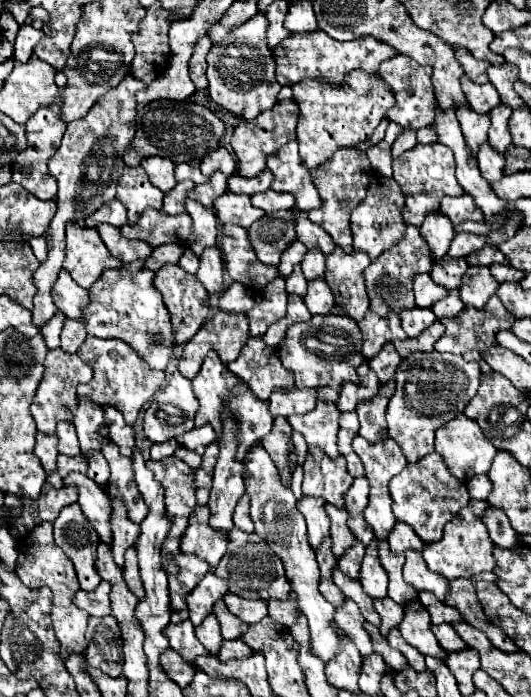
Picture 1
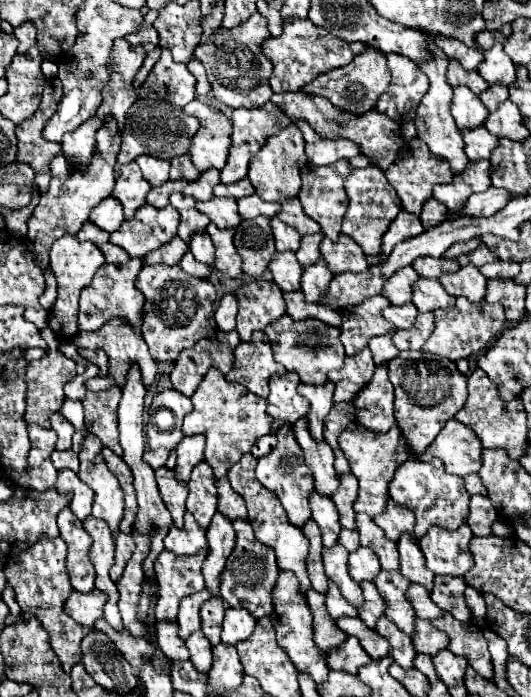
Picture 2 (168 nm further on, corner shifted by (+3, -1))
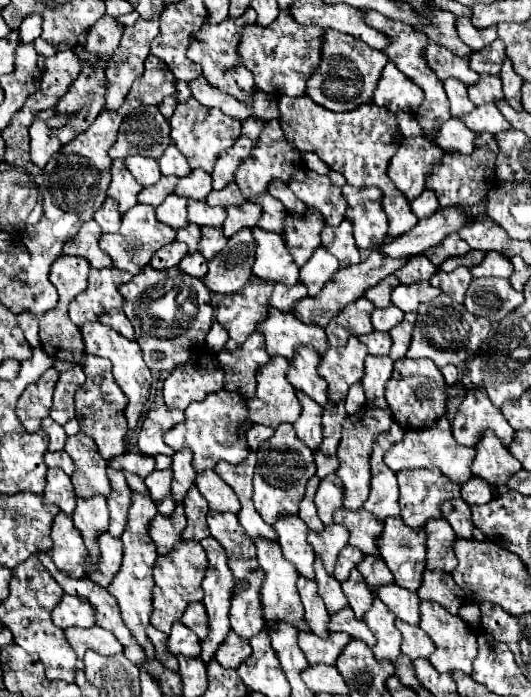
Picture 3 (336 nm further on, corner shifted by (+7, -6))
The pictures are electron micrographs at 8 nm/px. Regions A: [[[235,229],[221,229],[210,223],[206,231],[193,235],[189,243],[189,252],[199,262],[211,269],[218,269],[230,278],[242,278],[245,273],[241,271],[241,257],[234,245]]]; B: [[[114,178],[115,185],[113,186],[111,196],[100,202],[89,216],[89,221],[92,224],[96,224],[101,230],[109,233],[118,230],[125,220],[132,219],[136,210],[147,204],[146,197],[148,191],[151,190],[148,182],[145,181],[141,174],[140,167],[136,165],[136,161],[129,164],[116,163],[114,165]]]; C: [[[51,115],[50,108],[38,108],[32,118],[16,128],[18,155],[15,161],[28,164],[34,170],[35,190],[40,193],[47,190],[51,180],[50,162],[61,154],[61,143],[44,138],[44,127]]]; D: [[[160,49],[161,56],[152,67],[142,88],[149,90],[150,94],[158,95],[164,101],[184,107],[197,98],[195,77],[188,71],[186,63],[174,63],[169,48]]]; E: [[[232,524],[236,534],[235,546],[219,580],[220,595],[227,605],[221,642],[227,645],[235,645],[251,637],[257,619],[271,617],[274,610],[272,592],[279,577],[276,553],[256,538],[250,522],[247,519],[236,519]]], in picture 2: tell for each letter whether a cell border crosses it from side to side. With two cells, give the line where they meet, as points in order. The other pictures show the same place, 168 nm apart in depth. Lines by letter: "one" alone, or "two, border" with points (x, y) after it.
A: two, border (206, 230), (213, 241), (215, 267)
B: two, border (111, 196), (120, 203), (125, 219)
C: one
D: one
E: two, border (227, 607), (245, 608), (256, 619)

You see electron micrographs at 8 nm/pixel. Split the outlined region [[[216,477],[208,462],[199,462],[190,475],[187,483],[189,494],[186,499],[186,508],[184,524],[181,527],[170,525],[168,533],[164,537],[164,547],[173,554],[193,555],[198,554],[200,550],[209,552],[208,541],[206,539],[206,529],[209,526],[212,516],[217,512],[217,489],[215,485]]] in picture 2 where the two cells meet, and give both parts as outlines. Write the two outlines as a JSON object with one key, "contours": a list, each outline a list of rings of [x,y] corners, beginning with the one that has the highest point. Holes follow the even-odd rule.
{"contours":[[[[199,462],[187,483],[189,494],[186,499],[187,511],[192,514],[197,524],[207,529],[212,516],[217,512],[216,477],[208,462]]],[[[188,511],[185,512],[184,524],[181,527],[169,526],[163,544],[165,549],[178,555],[190,556],[198,554],[200,550],[209,552],[206,529],[197,524],[195,518]]]]}

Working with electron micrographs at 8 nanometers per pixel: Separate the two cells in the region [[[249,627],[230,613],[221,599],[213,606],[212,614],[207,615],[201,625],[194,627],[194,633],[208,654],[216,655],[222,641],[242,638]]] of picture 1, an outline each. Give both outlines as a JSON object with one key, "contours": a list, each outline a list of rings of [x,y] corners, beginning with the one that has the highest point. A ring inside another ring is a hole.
{"contours":[[[[223,599],[217,601],[213,606],[212,615],[215,615],[219,623],[221,637],[223,640],[233,640],[242,638],[243,633],[247,632],[250,625],[243,624],[238,617],[229,612]]],[[[207,615],[201,625],[194,627],[194,633],[200,644],[207,649],[208,654],[219,653],[221,642],[224,640],[221,637],[219,623],[216,621],[215,615]]]]}

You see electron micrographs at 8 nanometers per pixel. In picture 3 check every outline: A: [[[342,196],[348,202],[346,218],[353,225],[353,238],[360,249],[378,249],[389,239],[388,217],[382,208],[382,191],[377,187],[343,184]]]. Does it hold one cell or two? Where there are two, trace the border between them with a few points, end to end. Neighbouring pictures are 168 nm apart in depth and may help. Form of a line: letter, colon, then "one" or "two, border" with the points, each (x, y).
A: one

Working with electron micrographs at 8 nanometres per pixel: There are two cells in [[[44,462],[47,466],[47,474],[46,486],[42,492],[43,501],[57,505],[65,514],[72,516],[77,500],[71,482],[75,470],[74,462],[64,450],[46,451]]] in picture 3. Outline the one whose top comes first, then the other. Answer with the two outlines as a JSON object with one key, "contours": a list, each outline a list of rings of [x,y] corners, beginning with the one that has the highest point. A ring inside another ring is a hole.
{"contours":[[[[46,451],[44,462],[47,468],[60,468],[66,475],[72,476],[75,470],[74,462],[66,451]]],[[[47,468],[46,486],[42,497],[45,503],[57,505],[67,515],[72,516],[75,511],[77,496],[71,476],[66,475],[60,468]]]]}

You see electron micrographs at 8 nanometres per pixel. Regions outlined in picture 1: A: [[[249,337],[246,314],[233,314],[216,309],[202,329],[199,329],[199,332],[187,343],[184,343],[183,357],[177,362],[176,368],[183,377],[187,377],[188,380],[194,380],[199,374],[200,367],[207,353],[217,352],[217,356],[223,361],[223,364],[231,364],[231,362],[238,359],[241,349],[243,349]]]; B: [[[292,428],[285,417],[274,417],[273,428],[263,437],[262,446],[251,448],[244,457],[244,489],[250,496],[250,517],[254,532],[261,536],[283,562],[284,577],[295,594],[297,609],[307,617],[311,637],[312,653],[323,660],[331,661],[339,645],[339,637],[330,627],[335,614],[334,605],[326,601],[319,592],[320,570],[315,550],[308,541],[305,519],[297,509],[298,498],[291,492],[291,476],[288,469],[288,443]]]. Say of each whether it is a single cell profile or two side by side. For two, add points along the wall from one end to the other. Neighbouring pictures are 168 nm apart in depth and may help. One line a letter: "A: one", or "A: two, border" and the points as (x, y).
A: one
B: two, border (262, 446), (274, 462), (281, 481), (289, 488)

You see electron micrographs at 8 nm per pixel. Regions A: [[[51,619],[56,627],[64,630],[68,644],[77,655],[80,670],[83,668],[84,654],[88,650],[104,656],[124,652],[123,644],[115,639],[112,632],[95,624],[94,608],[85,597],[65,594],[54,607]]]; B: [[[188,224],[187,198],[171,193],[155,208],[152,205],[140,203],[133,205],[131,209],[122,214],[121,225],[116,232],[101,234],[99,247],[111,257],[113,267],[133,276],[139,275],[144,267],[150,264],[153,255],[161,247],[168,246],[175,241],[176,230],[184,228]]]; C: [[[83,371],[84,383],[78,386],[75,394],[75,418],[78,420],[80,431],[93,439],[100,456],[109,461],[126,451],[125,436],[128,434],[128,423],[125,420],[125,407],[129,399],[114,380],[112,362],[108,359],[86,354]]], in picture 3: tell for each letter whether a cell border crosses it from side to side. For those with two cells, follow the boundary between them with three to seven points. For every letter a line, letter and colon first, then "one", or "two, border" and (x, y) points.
A: two, border (95, 624), (88, 627), (73, 625), (63, 629)
B: two, border (155, 208), (155, 216), (175, 230)
C: one

